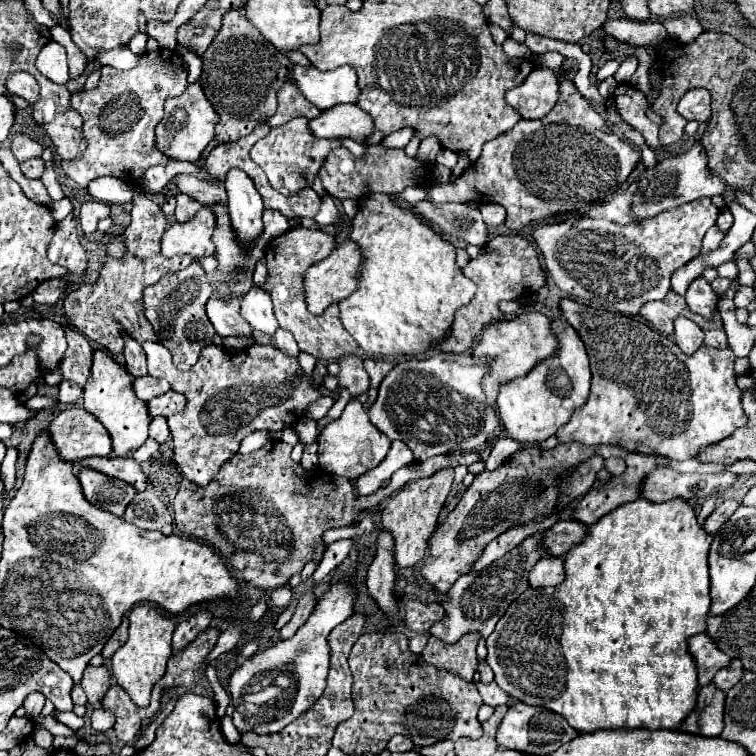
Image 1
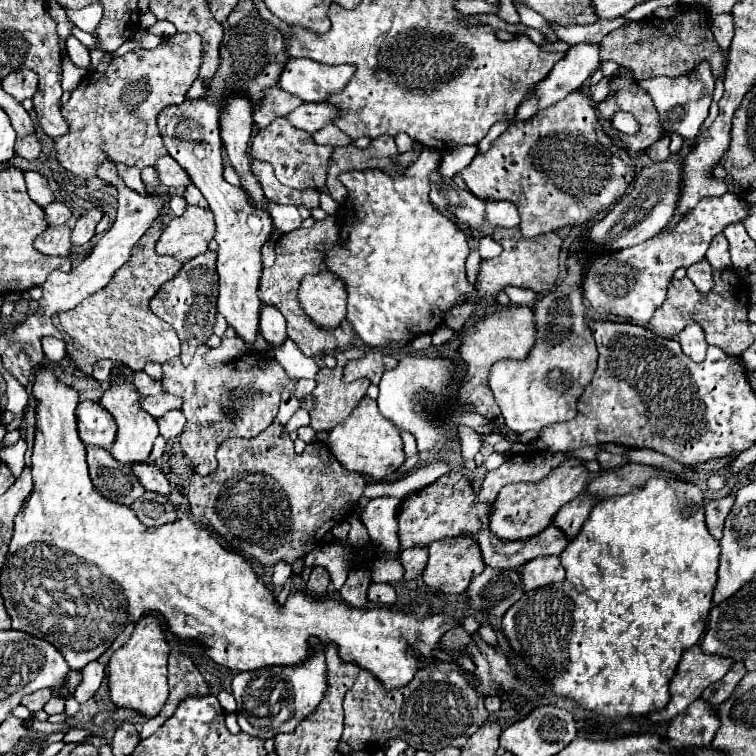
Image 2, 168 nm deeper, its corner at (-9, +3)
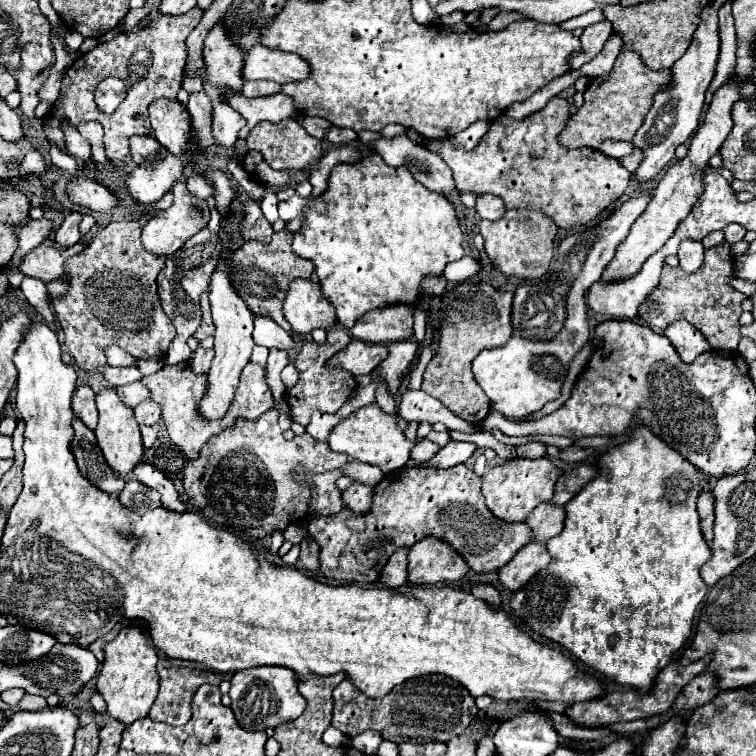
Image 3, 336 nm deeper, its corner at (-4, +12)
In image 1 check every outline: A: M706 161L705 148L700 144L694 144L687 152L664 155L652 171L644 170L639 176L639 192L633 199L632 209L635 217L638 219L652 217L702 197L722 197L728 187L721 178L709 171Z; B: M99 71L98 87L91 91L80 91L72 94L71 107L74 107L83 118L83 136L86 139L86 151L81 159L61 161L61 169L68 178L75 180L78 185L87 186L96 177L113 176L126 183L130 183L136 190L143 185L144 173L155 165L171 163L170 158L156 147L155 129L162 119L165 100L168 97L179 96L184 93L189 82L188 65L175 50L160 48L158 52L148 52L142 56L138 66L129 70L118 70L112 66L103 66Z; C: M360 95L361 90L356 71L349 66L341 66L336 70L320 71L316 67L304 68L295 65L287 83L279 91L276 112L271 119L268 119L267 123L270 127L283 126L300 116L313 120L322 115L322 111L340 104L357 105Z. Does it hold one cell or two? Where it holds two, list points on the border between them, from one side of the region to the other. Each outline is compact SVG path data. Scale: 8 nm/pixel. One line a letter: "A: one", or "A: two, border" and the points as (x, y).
A: one
B: one
C: two, border (290, 77), (299, 91), (309, 101), (323, 110)

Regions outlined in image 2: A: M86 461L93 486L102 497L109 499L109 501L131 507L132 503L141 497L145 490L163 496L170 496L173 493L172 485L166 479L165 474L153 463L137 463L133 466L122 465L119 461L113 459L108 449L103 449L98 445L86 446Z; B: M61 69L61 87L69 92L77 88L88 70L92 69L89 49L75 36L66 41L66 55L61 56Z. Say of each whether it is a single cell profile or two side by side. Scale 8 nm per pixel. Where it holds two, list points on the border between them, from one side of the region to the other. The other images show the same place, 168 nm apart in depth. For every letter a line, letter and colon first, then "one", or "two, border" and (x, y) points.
A: two, border (132, 466), (132, 472), (146, 489)
B: two, border (66, 53), (74, 64), (87, 70)

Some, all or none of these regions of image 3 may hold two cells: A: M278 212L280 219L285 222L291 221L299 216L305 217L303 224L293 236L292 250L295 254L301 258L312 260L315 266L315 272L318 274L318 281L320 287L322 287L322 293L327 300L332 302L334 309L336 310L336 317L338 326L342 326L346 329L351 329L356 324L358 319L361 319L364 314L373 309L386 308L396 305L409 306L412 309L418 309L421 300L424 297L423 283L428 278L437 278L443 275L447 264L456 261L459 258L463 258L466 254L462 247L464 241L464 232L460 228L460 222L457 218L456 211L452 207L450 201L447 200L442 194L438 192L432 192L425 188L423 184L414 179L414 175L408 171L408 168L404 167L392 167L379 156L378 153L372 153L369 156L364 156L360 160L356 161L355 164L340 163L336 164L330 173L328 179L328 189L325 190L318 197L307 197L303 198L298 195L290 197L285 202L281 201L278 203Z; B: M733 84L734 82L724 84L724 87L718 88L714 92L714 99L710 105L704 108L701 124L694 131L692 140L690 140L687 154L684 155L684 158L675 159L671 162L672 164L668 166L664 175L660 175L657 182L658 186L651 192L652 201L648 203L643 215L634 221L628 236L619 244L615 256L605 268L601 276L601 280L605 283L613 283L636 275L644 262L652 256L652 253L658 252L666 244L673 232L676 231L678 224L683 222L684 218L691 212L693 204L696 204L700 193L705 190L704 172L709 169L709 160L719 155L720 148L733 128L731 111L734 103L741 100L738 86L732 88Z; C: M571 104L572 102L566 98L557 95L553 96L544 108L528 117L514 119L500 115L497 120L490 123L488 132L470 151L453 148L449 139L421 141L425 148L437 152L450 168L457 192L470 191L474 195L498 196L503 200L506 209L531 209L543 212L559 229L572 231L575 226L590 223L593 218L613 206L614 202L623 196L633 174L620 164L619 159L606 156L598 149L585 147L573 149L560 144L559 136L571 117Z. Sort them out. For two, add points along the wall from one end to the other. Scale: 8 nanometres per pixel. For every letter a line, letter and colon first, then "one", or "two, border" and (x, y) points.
A: one
B: one
C: one

